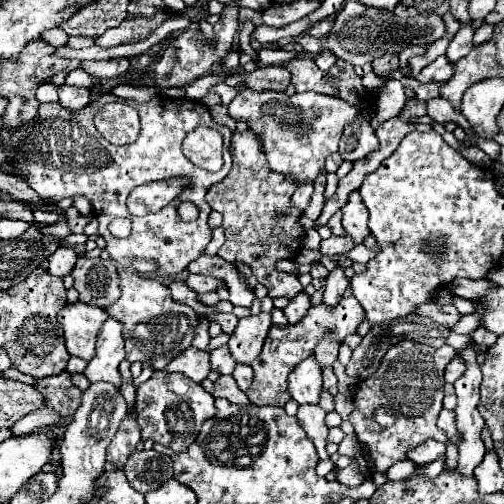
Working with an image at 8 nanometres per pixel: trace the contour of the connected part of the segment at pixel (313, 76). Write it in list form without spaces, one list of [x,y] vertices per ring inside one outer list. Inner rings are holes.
[[[303,57],[303,59],[293,59],[293,61],[285,63],[285,67],[291,71],[291,83],[295,85],[295,89],[299,93],[303,93],[303,91],[315,91],[315,93],[323,93],[323,95],[335,95],[335,97],[347,101],[349,105],[355,105],[359,119],[371,119],[371,109],[375,107],[375,97],[373,97],[373,93],[367,87],[363,87],[361,77],[353,71],[351,63],[337,59],[335,65],[329,71],[321,71],[315,65],[313,59]]]

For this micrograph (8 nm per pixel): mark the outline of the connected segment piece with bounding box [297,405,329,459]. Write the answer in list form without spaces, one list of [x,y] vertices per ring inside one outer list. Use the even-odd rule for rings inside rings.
[[[301,405],[297,411],[297,419],[305,429],[307,437],[315,443],[319,459],[329,459],[325,445],[327,445],[327,425],[325,425],[325,411],[319,405]]]

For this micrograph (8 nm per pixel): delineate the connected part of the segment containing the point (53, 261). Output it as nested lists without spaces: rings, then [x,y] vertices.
[[[59,247],[51,257],[49,257],[49,273],[57,275],[57,277],[65,277],[71,273],[71,269],[75,267],[77,261],[77,253],[69,247]]]

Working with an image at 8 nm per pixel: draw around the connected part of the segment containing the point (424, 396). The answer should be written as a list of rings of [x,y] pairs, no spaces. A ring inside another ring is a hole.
[[[403,339],[391,345],[391,349],[381,359],[379,369],[359,383],[359,389],[353,399],[355,409],[349,415],[349,421],[353,423],[355,435],[359,443],[367,449],[369,459],[375,467],[373,481],[377,487],[387,483],[387,469],[397,461],[405,461],[407,453],[417,445],[425,443],[431,437],[441,443],[449,443],[447,435],[435,425],[435,421],[439,417],[443,401],[443,373],[447,363],[455,355],[457,351],[451,345],[433,349],[429,345]],[[377,409],[389,409],[395,417],[395,423],[391,427],[381,427],[375,421]]]

